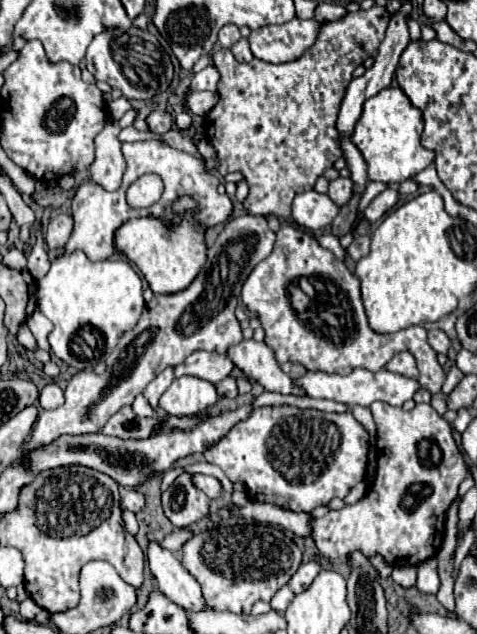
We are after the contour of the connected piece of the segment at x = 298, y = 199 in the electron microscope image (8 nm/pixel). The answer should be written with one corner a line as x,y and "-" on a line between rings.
305,191
295,195
293,199
293,221
299,227
309,231
321,231
337,217
339,207
329,199
329,195
321,195
317,191

